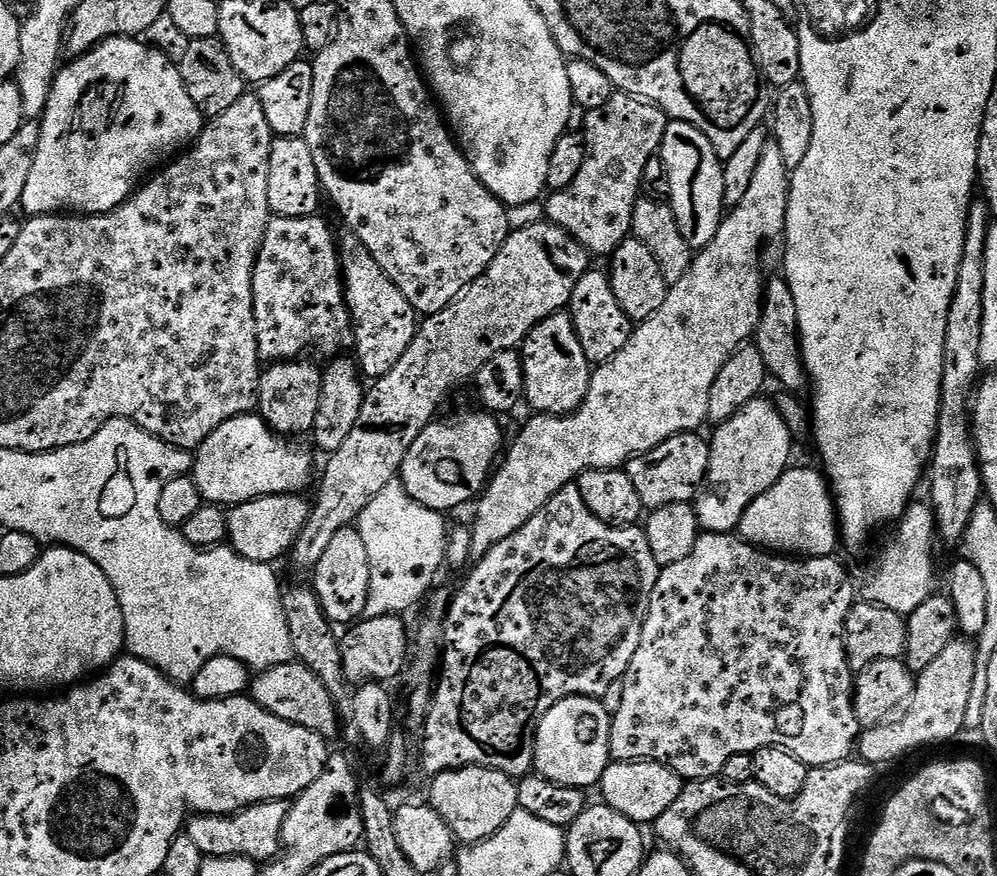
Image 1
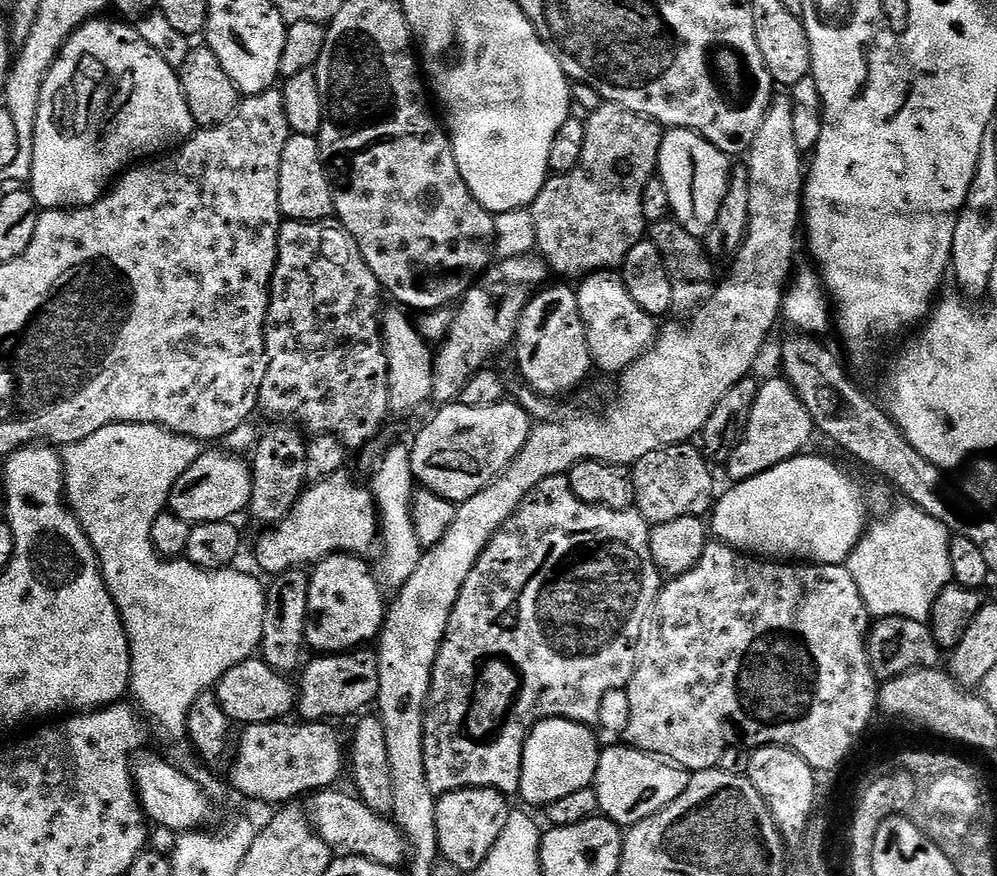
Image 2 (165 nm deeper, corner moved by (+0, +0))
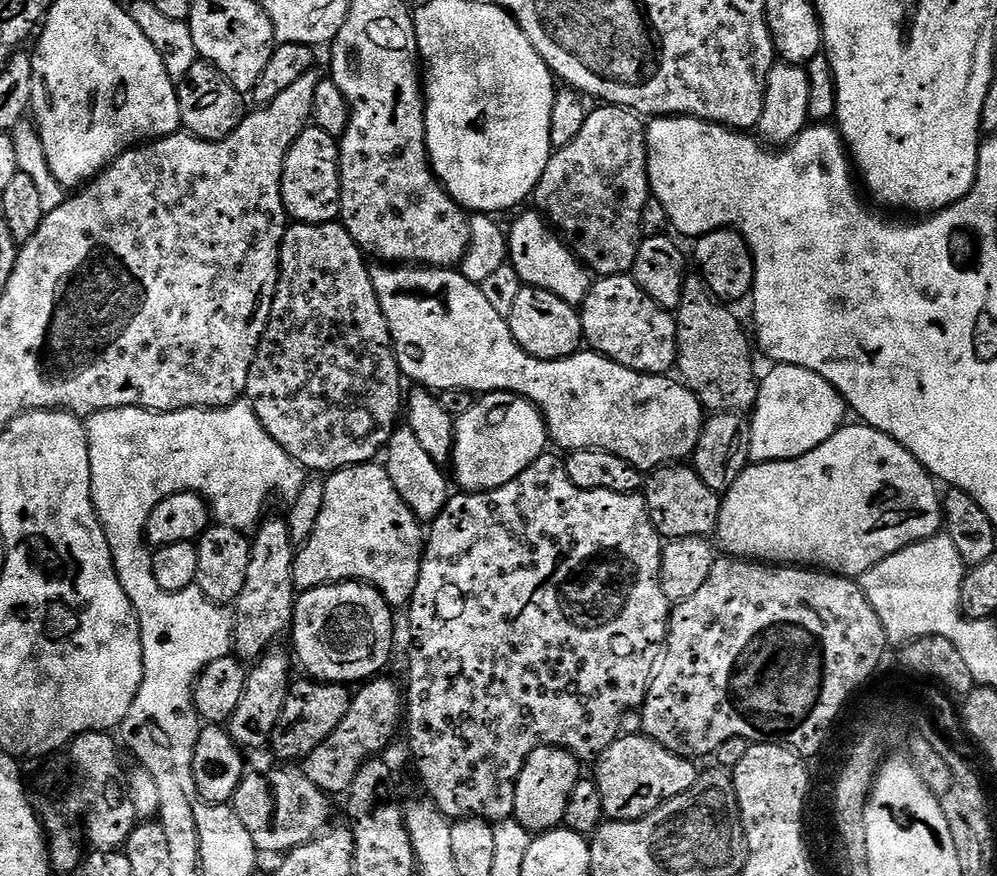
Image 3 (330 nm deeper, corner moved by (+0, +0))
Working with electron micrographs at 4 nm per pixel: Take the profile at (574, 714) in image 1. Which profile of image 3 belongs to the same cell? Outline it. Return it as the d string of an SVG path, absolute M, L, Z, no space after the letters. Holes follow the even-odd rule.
M535 748L522 766L522 774L516 780L514 794L514 818L529 834L550 832L564 823L566 802L570 798L570 790L582 778L581 761L564 748Z

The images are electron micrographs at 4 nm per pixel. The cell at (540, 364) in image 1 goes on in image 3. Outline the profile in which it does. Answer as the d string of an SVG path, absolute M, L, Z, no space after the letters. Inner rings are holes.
M527 286L521 287L521 289L521 292L512 300L512 309L507 309L506 312L508 325L518 342L518 346L522 346L522 350L526 350L526 354L539 360L561 360L581 351L584 331L582 330L579 311L562 298L558 298L558 294L550 294L550 290Z

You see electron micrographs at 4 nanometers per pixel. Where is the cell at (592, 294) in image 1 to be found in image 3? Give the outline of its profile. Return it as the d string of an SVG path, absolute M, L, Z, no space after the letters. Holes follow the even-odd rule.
M630 274L593 279L592 289L586 294L583 304L579 305L578 311L584 331L583 343L599 356L651 376L663 376L676 368L676 317L669 309L658 306L654 298L647 296Z

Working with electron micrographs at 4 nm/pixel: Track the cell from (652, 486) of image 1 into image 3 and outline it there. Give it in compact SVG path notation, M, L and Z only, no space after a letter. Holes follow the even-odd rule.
M687 463L670 464L667 468L657 468L656 471L647 473L642 495L652 525L665 541L695 536L708 538L719 529L721 493L710 490L710 486L702 482L695 467Z

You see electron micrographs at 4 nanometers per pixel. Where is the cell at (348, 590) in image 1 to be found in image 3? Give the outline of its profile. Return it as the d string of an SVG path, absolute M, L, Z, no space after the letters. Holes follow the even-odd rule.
M323 584L300 592L296 597L296 609L292 611L290 629L292 644L296 647L294 656L299 667L301 664L311 679L325 684L353 686L379 677L392 656L392 615L393 609L384 601L384 595L370 584Z

